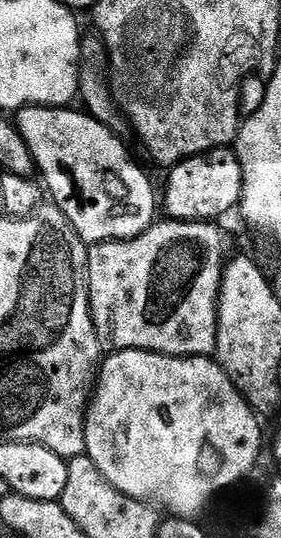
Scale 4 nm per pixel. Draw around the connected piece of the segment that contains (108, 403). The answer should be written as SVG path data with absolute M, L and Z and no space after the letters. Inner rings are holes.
M113 351L110 356L110 359L108 356L102 362L89 410L85 413L85 454L91 457L91 461L95 461L95 465L99 465L103 477L107 477L107 481L111 481L115 489L154 508L166 507L170 516L197 517L216 495L223 494L228 487L233 487L240 479L248 477L249 470L256 465L257 458L261 455L262 420L216 361L209 357L156 355L154 351Z

